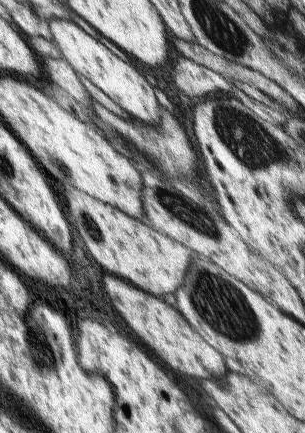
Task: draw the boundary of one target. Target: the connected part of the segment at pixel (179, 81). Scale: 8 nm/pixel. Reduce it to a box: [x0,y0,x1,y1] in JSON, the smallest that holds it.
[172,57,232,99]

